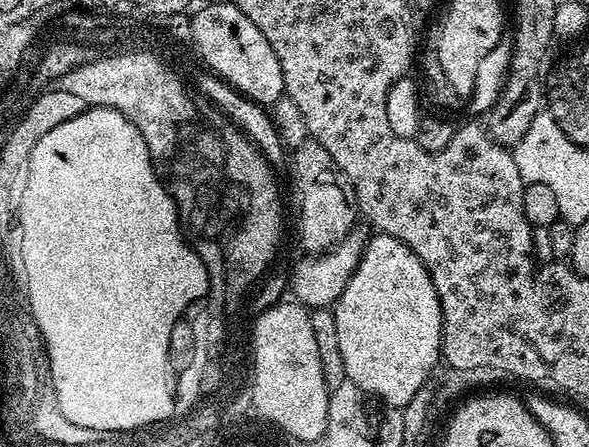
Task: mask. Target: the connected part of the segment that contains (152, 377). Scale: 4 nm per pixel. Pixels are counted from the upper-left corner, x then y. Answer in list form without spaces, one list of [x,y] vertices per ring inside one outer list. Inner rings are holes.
[[[88,107],[80,115],[68,119],[68,123],[52,127],[52,131],[48,131],[48,135],[43,135],[41,139],[42,142],[34,149],[32,170],[28,173],[29,184],[26,185],[24,263],[26,274],[32,283],[34,312],[40,319],[42,333],[48,335],[50,350],[55,356],[54,372],[55,381],[58,381],[58,401],[62,401],[62,409],[67,409],[67,414],[72,415],[74,421],[104,426],[109,430],[160,417],[167,411],[167,403],[162,395],[167,334],[170,333],[171,321],[174,321],[179,309],[182,309],[186,301],[194,300],[194,297],[199,297],[202,293],[201,268],[196,267],[195,260],[182,256],[182,248],[178,243],[178,229],[172,228],[169,200],[162,194],[164,182],[158,176],[154,164],[150,162],[150,152],[140,131],[124,114],[115,109]]]

